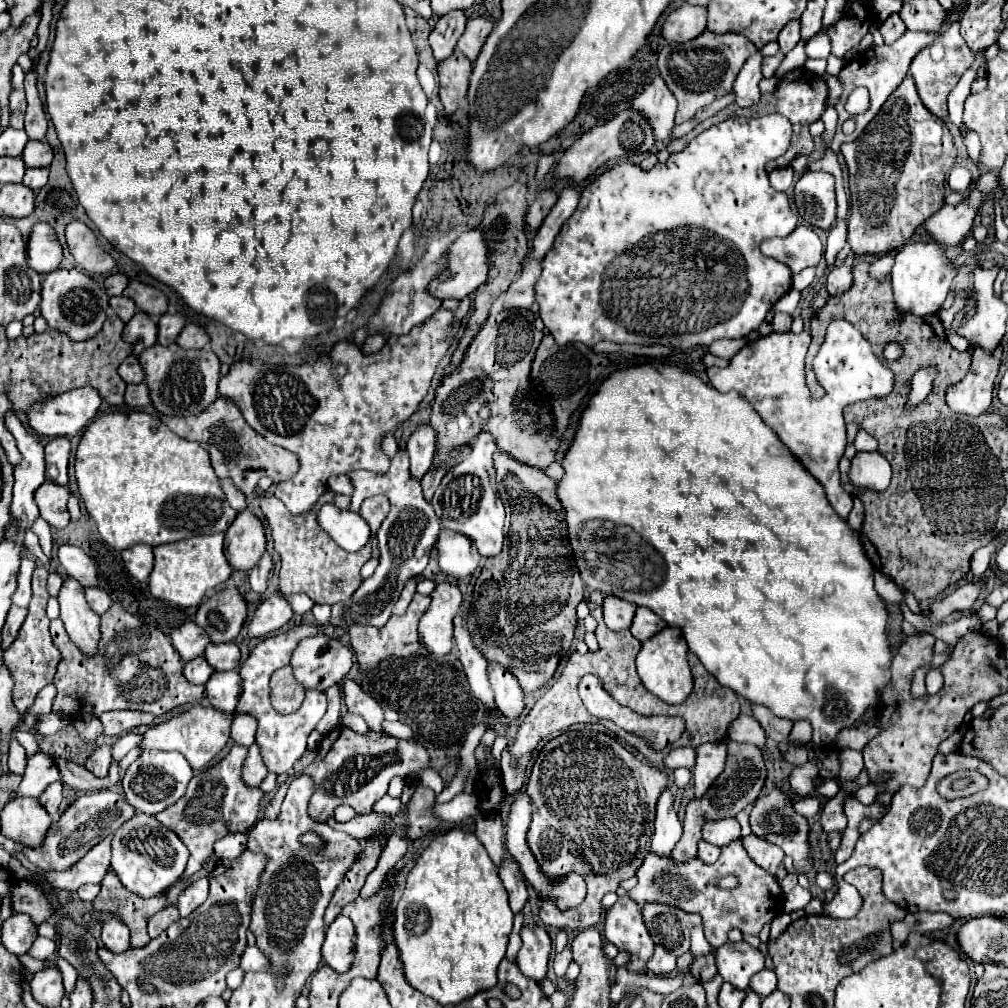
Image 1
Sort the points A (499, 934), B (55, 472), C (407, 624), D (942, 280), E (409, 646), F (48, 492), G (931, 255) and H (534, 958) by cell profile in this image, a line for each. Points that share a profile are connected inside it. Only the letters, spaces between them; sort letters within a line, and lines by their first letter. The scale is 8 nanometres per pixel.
A
B
C E
D G
F
H

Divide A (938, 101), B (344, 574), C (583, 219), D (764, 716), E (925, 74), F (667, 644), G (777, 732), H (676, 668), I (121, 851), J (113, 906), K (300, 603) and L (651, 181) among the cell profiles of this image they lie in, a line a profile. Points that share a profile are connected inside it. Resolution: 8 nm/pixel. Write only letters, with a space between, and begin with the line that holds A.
A E
B
C L
D G
F H
I
J
K

